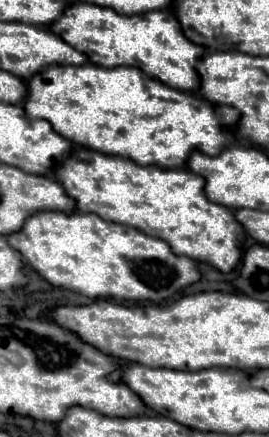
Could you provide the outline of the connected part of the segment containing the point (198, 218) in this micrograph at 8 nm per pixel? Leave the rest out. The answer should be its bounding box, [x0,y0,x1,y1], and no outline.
[55,147,243,273]

